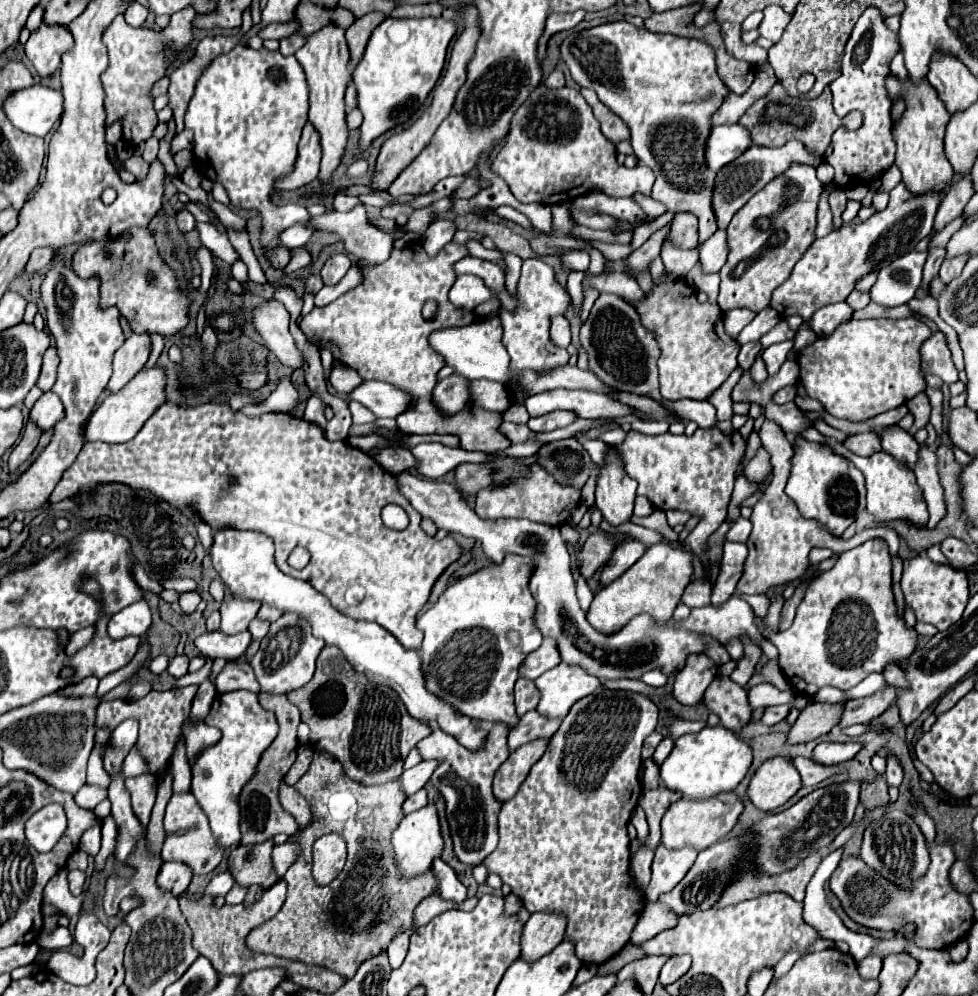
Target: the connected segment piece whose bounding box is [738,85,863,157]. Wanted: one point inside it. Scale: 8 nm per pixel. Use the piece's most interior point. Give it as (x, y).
(777, 118)

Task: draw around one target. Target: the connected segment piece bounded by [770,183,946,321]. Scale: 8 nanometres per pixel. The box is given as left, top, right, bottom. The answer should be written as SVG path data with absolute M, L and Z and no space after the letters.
M898 183L889 195L890 203L884 211L874 213L860 225L842 225L824 239L816 239L806 249L802 259L794 265L790 277L772 293L770 307L776 309L780 317L798 313L804 321L808 321L820 307L844 301L862 275L872 269L882 269L906 251L912 251L916 243L932 231L934 215L946 197L946 191L926 191L922 195L914 195L904 183Z

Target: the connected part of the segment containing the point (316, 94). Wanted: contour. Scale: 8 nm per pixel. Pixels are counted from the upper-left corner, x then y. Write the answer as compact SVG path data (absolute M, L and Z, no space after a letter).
M324 25L324 29L306 37L306 43L296 51L296 59L302 65L310 89L310 123L320 131L320 145L322 145L322 163L320 163L320 179L328 181L332 171L340 165L340 157L346 151L346 109L344 109L344 91L346 85L352 81L350 67L348 67L348 45L344 39L344 27L338 25Z

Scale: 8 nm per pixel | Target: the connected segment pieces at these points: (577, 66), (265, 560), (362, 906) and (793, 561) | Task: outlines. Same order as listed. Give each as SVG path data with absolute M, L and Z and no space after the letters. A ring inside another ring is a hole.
M622 19L584 31L570 31L560 45L560 57L568 65L574 81L580 87L594 89L598 99L616 115L620 115L630 127L630 143L636 157L656 175L652 199L664 203L668 211L694 213L700 221L698 245L710 239L716 233L716 219L712 211L712 189L716 173L704 167L704 141L710 133L710 115L718 109L728 91L716 73L712 47L698 39L636 29Z
M218 529L214 533L210 557L214 569L218 571L226 589L234 597L246 601L260 601L262 605L276 607L282 613L300 615L300 619L312 625L312 633L316 639L322 639L326 645L336 645L338 649L342 649L344 657L356 669L356 673L362 673L364 677L368 677L368 681L376 685L388 685L390 689L394 689L402 697L412 717L420 721L422 719L438 721L446 733L452 733L468 749L478 749L484 745L486 733L480 731L470 721L470 717L464 717L460 713L456 717L456 711L450 705L446 705L444 701L440 701L438 697L426 691L424 677L420 671L420 657L416 651L404 649L404 645L400 645L400 641L396 641L396 637L392 637L392 633L388 633L382 625L344 617L340 611L336 611L330 605L328 597L316 593L312 585L284 575L274 563L274 543L264 533L242 531L242 529Z
M314 751L308 773L304 773L294 785L294 789L310 803L312 819L288 837L288 843L298 845L300 857L284 875L288 883L284 905L276 917L248 933L246 945L256 953L288 957L292 961L304 961L306 965L320 965L348 979L364 959L388 947L398 927L412 927L412 911L436 889L436 879L432 871L426 871L416 879L398 881L390 833L404 817L402 801L406 795L400 791L400 785L392 781L386 785L364 787L344 777L340 771L342 767L338 761L332 761L326 753ZM326 833L342 835L348 845L346 867L344 873L334 879L334 889L332 885L316 885L310 873L312 843ZM330 901L332 909L328 909Z
M772 419L764 421L764 425L760 429L760 439L762 439L764 449L770 453L770 461L774 465L774 479L772 479L770 487L764 491L764 497L756 503L754 513L750 517L754 527L748 537L748 547L754 553L750 553L744 563L744 573L742 573L742 579L738 581L738 591L764 593L770 587L782 585L792 579L800 579L810 565L808 553L812 547L830 547L833 553L842 553L842 551L848 551L869 539L882 538L888 543L890 553L898 555L898 535L892 527L878 525L878 527L857 532L849 540L843 540L832 537L828 533L828 529L824 529L824 525L820 525L818 521L802 517L796 503L784 493L784 487L788 481L788 471L790 471L792 443L786 439L784 429L776 427L776 423Z

